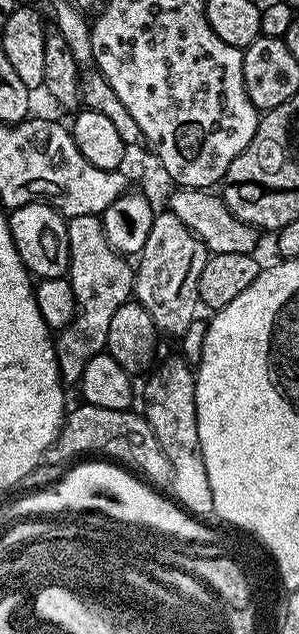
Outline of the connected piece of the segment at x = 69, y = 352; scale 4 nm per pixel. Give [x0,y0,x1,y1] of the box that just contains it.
[56,214,134,383]

